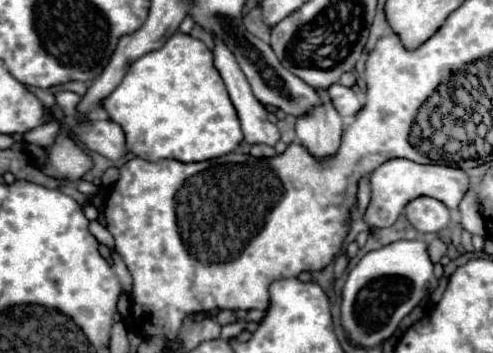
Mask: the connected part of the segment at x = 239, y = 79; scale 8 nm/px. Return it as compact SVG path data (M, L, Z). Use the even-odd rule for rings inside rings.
M213 38L215 46L213 46L213 58L215 58L215 68L219 70L225 86L227 86L227 92L231 96L231 102L237 110L237 116L241 120L241 128L243 128L243 134L245 134L245 142L247 144L269 144L269 146L275 146L279 142L279 130L275 124L271 124L267 120L267 112L263 108L263 104L255 98L243 70L239 70L239 64L235 62L235 56L231 54L229 46L221 40L221 38Z

